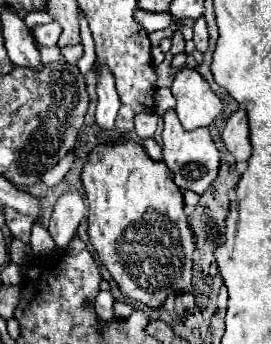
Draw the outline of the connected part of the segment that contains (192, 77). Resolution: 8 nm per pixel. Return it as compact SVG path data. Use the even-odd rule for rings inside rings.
M179 69L171 91L177 101L175 113L187 131L209 127L223 109L221 99L211 91L209 83L199 75L197 69Z

